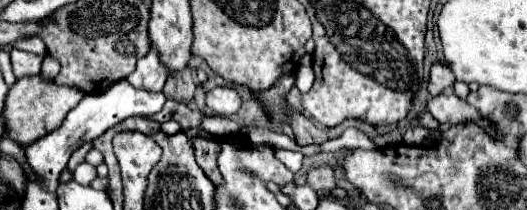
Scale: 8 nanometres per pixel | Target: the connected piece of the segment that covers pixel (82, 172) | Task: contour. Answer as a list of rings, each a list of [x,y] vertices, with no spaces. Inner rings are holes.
[[[83,161],[81,165],[77,165],[77,169],[73,171],[73,179],[75,179],[77,183],[81,183],[81,185],[91,185],[91,181],[93,181],[95,177],[97,177],[95,167],[89,165],[87,161]]]

